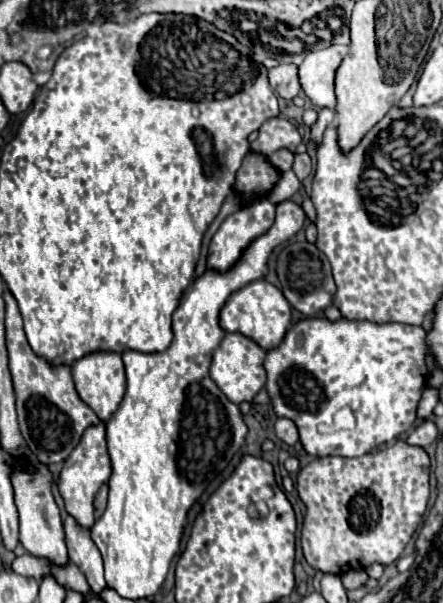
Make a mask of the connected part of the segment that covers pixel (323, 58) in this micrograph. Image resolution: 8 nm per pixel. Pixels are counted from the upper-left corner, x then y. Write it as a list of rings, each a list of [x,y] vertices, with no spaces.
[[[329,45],[319,51],[309,51],[303,65],[299,65],[301,87],[315,107],[335,109],[335,71],[347,51],[347,45]]]

